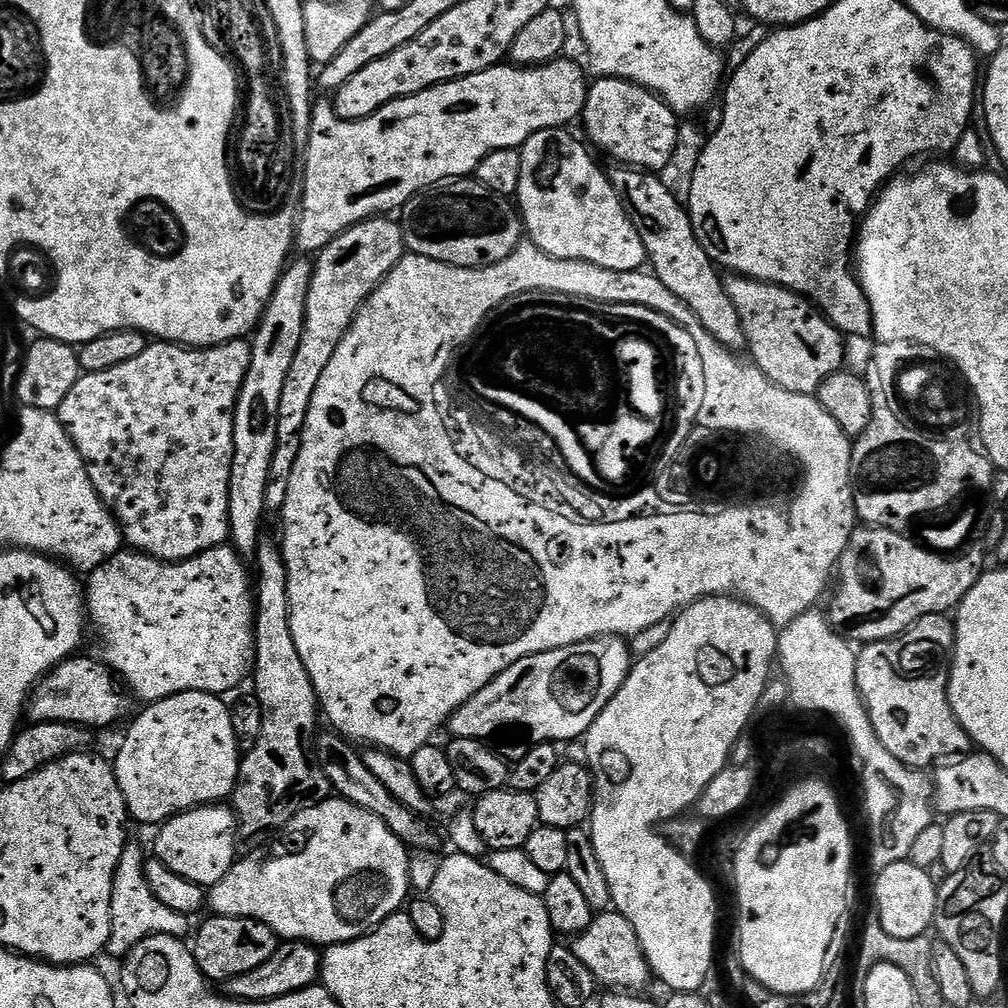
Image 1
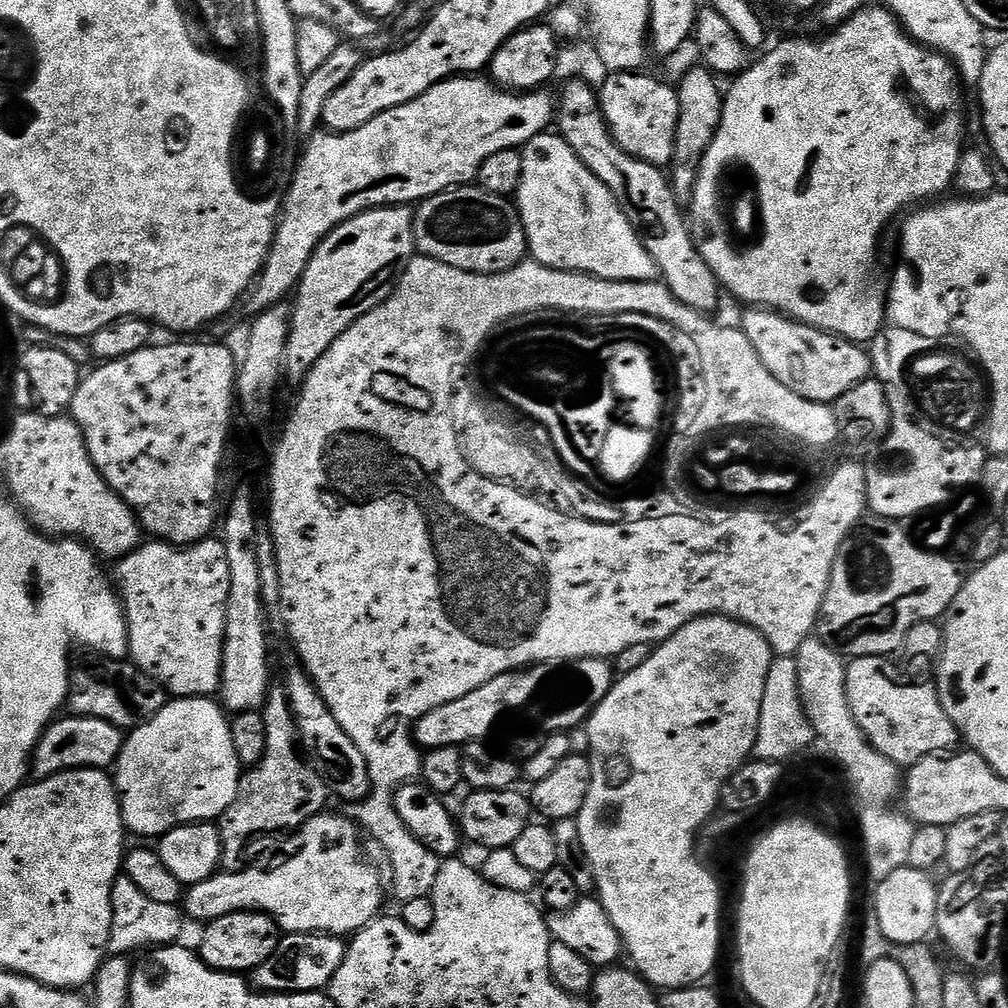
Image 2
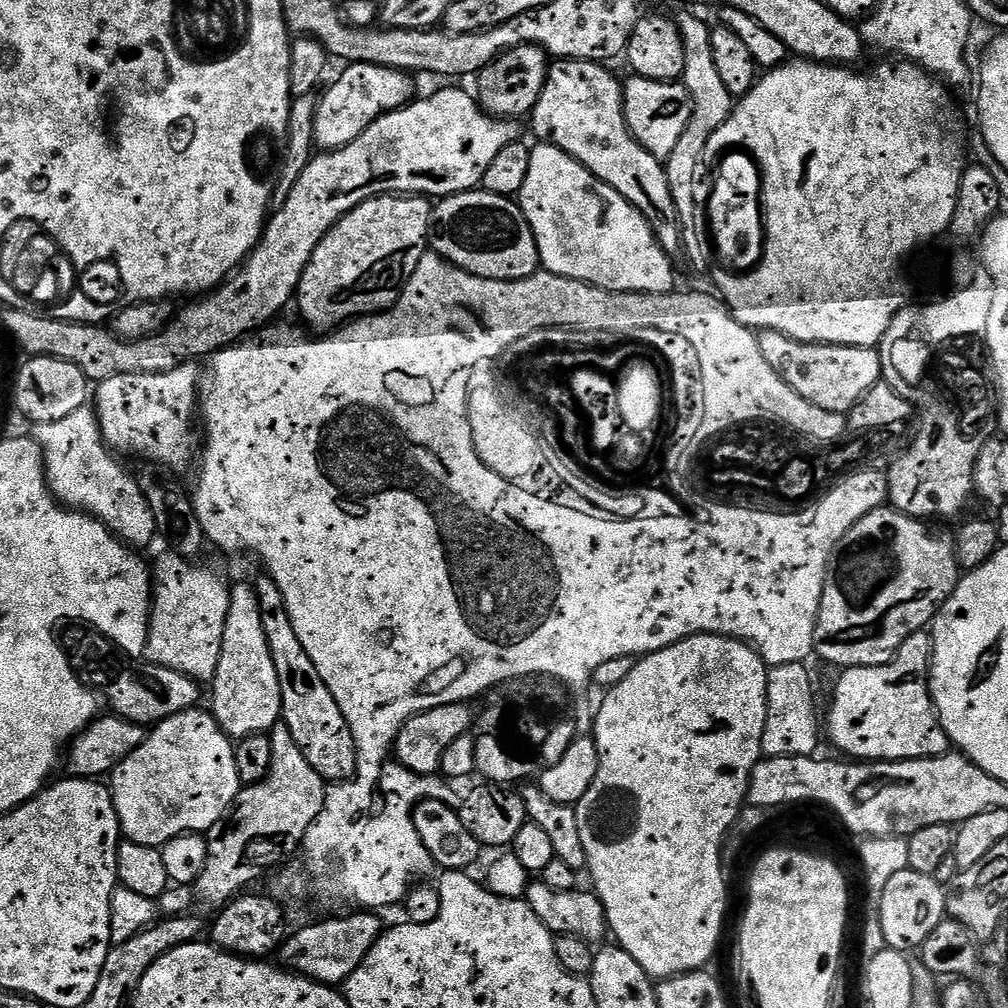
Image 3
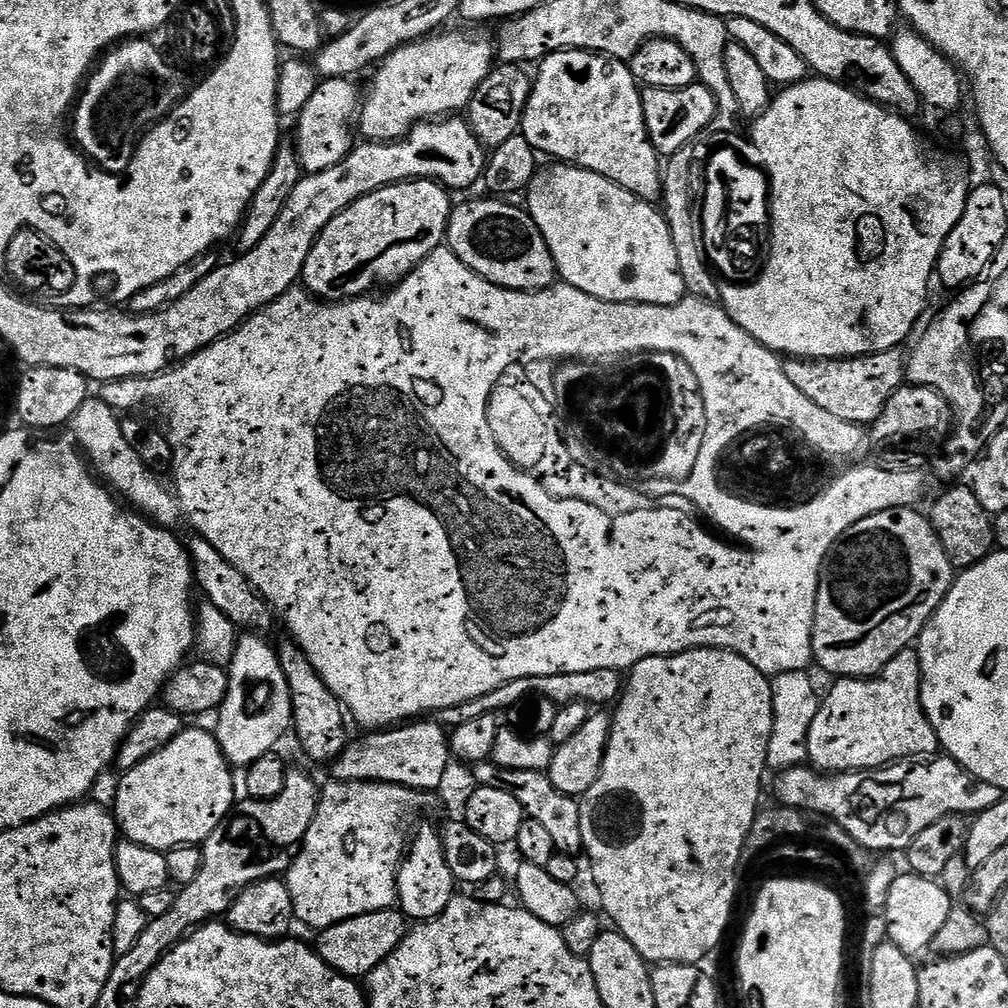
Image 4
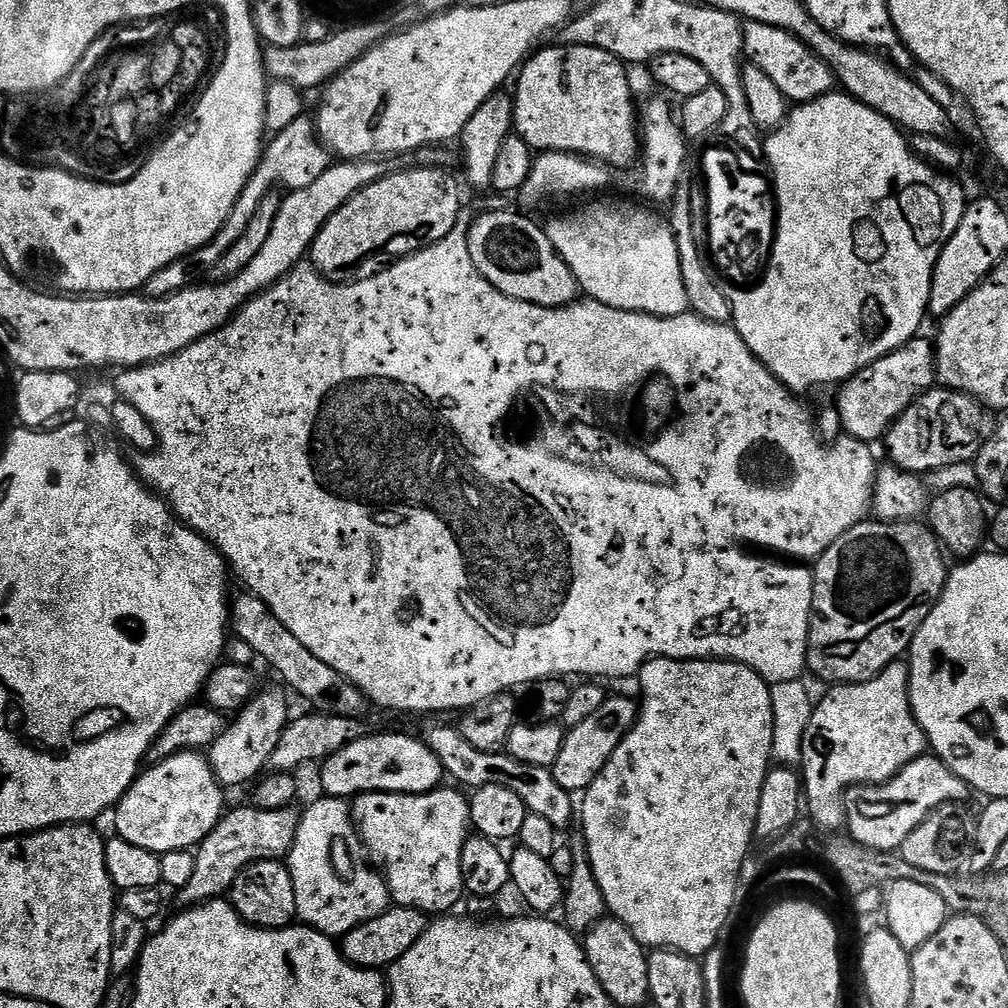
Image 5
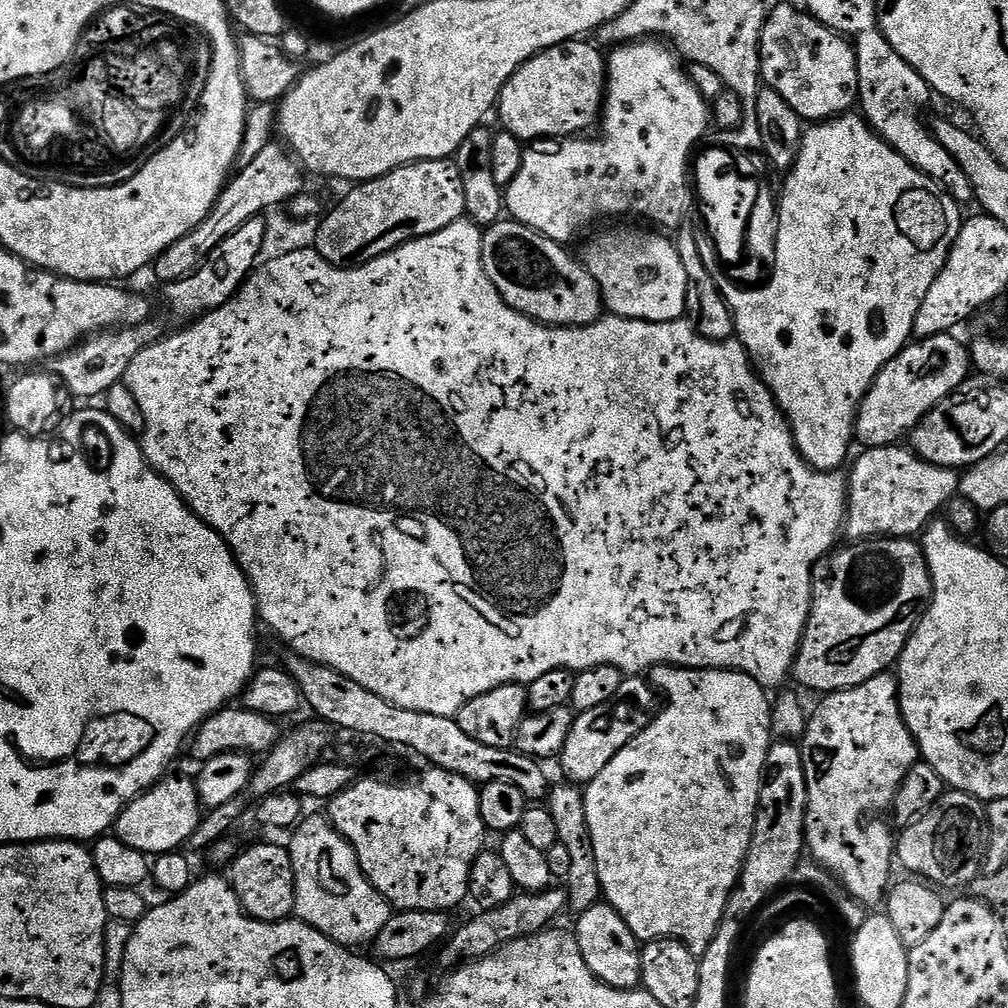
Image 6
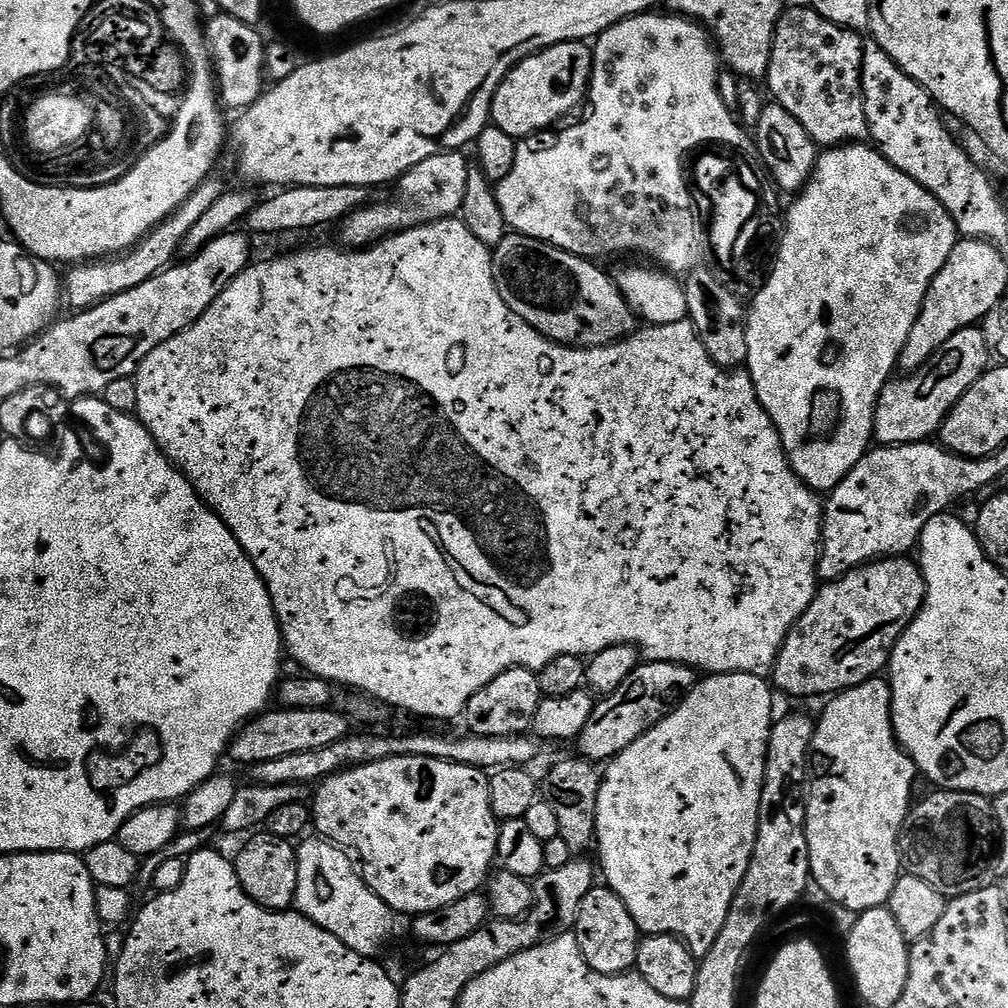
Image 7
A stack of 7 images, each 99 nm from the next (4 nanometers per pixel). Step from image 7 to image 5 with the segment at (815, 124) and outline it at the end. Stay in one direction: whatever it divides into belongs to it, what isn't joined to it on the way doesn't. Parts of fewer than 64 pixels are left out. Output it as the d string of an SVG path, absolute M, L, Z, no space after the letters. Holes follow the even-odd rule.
M750 20L744 24L744 56L747 63L763 70L770 77L770 82L774 82L774 86L778 86L778 90L782 90L784 97L793 105L827 96L838 84L832 67L814 50L810 50L810 46L778 26L766 26L766 22Z

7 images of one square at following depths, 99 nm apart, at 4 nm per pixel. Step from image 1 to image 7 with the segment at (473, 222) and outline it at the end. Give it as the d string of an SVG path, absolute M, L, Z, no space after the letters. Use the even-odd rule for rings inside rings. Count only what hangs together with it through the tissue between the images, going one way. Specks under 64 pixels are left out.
M509 231L508 235L492 249L492 273L498 286L498 294L510 306L518 318L522 318L534 330L538 330L547 340L555 344L566 344L573 348L597 348L625 340L638 328L638 317L628 299L620 292L615 279L600 269L599 263L575 256L566 250L547 244L544 240L524 236L520 232Z

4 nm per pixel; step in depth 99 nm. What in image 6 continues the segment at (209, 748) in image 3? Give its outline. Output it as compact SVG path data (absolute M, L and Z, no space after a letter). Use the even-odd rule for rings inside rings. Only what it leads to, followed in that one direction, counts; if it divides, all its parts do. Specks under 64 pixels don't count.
M165 775L164 779L158 781L147 792L140 793L135 800L130 801L120 812L120 817L116 819L114 825L114 834L122 842L126 842L126 846L134 846L134 850L145 854L159 854L162 852L175 852L187 845L190 834L194 834L194 830L200 824L202 815L200 792L196 788L195 779L189 778L187 780L184 776L172 775Z

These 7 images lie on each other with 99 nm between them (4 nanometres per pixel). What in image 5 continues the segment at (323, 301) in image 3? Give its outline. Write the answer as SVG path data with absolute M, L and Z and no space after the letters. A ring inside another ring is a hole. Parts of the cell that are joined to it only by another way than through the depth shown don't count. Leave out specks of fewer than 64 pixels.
M415 166L416 168L408 168L405 172L392 172L380 177L370 186L366 186L358 194L354 194L354 198L350 198L336 211L331 218L322 226L322 230L314 238L310 249L310 264L315 268L325 280L334 280L337 282L348 282L357 275L356 267L363 262L364 256L392 256L388 258L403 258L412 255L413 252L422 250L426 246L430 246L434 242L442 242L442 238L446 238L446 234L450 234L450 230L454 230L456 223L460 221L462 209L460 209L460 184L461 181L451 176L450 173L444 172L440 166Z

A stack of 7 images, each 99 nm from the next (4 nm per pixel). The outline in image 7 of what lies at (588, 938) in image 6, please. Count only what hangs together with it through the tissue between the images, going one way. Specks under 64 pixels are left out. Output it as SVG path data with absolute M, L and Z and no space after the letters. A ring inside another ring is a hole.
M594 886L589 890L576 915L574 931L582 950L582 958L594 970L598 970L598 974L620 976L623 972L635 969L642 933L630 910L626 910L626 902L622 902L622 898L618 898L618 894L614 894L611 888Z

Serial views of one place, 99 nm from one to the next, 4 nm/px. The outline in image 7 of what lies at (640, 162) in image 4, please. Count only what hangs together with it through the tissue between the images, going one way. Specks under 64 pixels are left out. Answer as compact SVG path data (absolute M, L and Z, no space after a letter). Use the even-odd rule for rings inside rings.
M571 40L555 44L549 48L527 56L508 71L508 76L498 86L492 103L491 123L506 130L506 134L517 138L532 138L545 130L551 129L555 120L568 116L572 108L579 109L588 95L588 84L592 80L592 48L583 40Z

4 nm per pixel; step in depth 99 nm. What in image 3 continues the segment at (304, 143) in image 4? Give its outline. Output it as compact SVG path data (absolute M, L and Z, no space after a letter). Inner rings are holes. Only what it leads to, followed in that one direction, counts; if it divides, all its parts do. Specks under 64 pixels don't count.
M348 64L345 72L323 89L324 97L316 100L313 118L313 141L317 149L333 152L361 136L379 116L403 108L412 103L413 77L399 68L387 68L377 64Z

